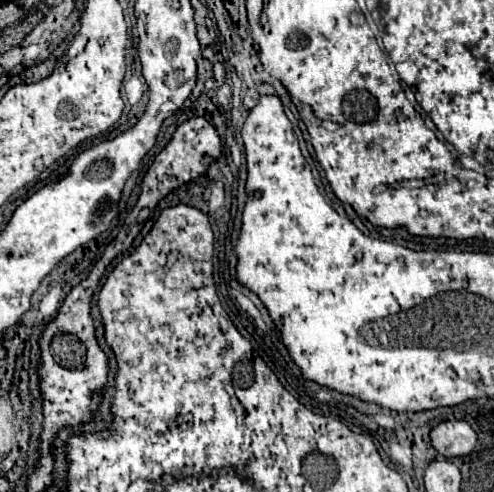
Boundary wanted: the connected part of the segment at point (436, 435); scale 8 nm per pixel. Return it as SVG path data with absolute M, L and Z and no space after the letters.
M465 420L441 422L431 430L431 444L445 458L467 456L477 446L477 432Z

